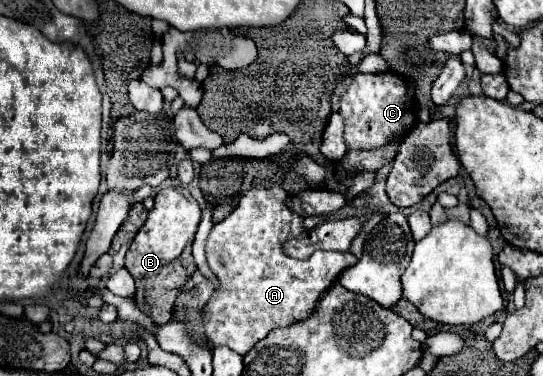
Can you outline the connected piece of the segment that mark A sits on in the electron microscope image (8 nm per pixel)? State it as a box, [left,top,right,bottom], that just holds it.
[204,184,356,356]

